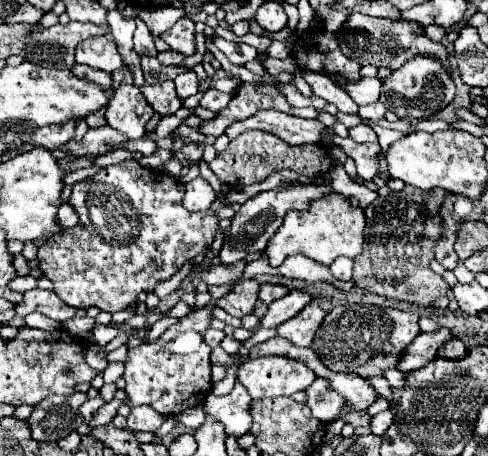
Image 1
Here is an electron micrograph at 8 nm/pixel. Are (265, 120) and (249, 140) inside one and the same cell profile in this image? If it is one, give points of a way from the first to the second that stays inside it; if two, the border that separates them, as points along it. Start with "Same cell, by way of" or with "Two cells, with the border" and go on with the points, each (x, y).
Two cells, with the border (231, 140), (234, 140), (244, 131), (260, 130), (277, 135), (288, 145), (300, 146), (303, 144), (323, 143)

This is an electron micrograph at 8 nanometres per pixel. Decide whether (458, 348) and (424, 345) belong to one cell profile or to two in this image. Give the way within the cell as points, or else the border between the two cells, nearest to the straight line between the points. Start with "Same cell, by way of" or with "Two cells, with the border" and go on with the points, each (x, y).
Two cells, with the border (438, 356), (438, 349), (440, 349), (440, 347), (442, 347), (442, 345), (444, 345), (444, 343), (448, 339), (451, 339), (454, 335)

